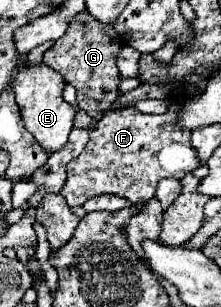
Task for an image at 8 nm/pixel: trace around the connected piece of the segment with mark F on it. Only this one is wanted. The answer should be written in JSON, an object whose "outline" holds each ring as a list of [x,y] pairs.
{"outline":[[[171,102],[169,112],[161,116],[141,114],[135,106],[119,106],[119,108],[107,110],[103,118],[97,122],[95,130],[89,132],[89,142],[83,148],[83,154],[73,158],[67,166],[67,182],[59,192],[67,200],[67,204],[83,206],[85,200],[105,194],[105,192],[123,196],[131,200],[131,204],[137,204],[141,200],[149,200],[151,196],[155,196],[155,188],[159,180],[163,178],[181,180],[185,174],[201,166],[201,162],[197,162],[199,158],[195,156],[195,148],[191,146],[191,132],[179,130],[179,126],[175,126],[175,104],[177,102]]]}

